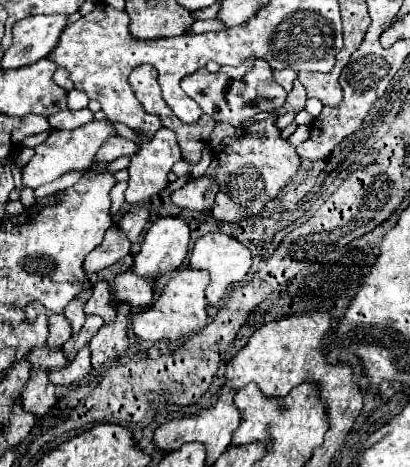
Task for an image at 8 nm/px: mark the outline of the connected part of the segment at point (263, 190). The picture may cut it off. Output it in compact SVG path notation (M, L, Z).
M273 118L257 122L247 130L237 128L233 136L225 138L219 146L213 148L213 160L207 168L207 174L215 176L221 186L211 210L213 218L239 222L259 214L265 202L273 200L279 190L291 182L297 170L299 154L285 138L281 138L281 130L275 126Z

